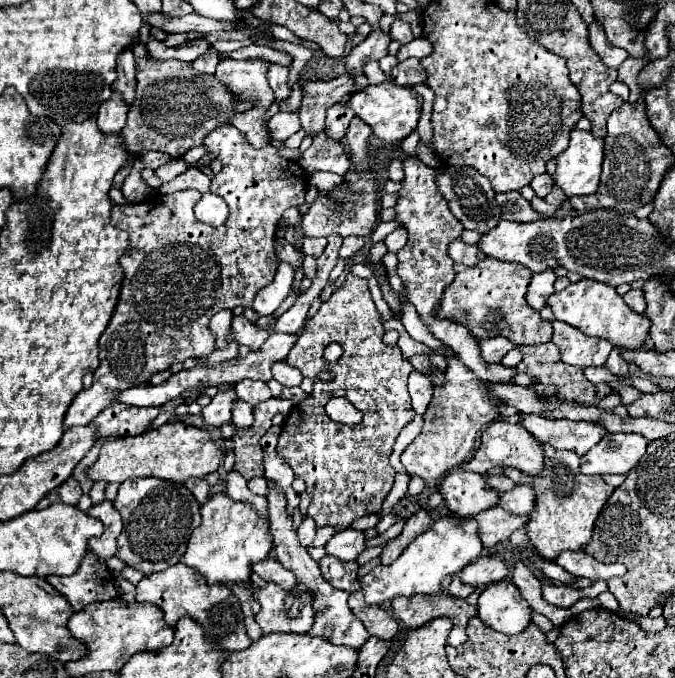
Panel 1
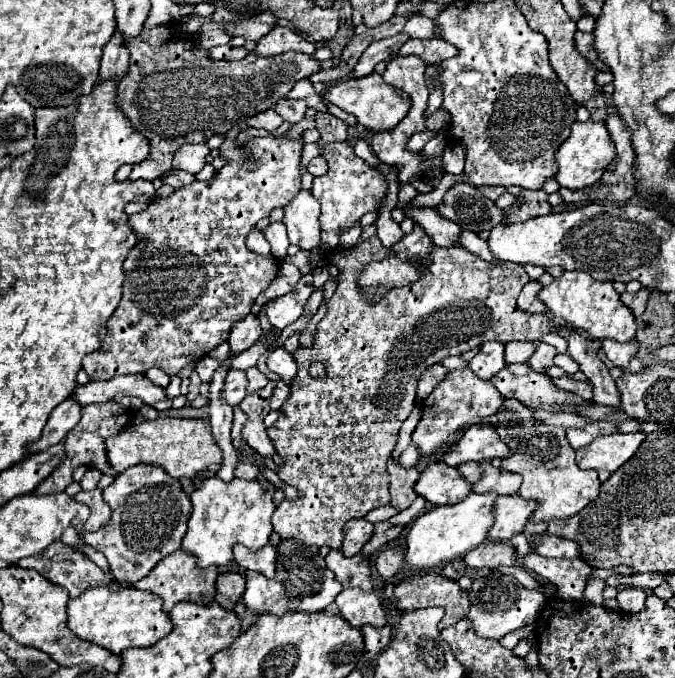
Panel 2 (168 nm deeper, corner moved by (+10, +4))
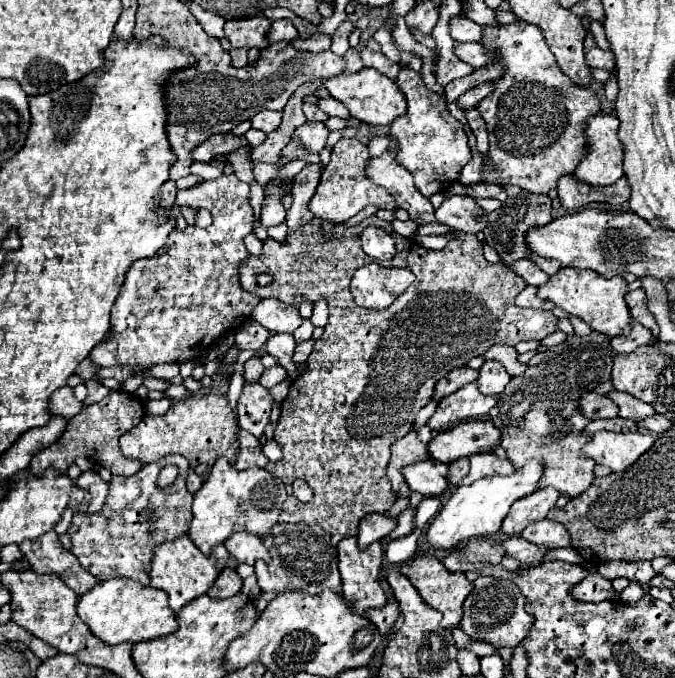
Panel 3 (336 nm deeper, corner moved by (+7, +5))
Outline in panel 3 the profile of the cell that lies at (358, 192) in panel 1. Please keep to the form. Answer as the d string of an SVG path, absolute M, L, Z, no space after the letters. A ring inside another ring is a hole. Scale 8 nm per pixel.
M341 139L333 147L333 155L329 165L325 167L325 173L321 177L321 183L309 201L309 211L313 217L343 223L357 215L365 205L377 205L381 209L395 209L395 199L391 199L389 191L383 191L383 187L375 187L365 175L365 165L369 161L369 149L367 145L359 143L357 139Z

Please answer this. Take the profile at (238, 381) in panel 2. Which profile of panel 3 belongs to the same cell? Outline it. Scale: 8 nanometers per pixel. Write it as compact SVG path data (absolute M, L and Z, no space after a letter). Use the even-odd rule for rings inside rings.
M255 355L255 357L251 357L247 363L245 363L245 381L257 381L259 379L259 375L263 373L263 363L261 363L261 357L259 355Z

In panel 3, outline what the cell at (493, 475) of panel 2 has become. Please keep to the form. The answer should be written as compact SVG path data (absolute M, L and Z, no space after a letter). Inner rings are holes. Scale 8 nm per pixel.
M477 453L471 455L469 459L471 459L471 469L467 477L459 481L459 485L471 485L473 481L487 475L511 475L511 471L515 471L509 459L499 459L495 453Z

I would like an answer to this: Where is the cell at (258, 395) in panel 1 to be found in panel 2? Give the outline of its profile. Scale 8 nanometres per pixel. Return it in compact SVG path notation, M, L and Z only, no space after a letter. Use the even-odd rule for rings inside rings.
M256 368L246 370L246 378L248 378L248 390L246 390L248 394L252 394L252 392L256 392L268 384L268 378L264 374L260 374Z

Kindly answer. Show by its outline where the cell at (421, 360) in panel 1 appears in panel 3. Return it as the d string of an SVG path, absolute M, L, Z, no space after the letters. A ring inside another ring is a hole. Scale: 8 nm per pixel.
M459 367L459 369L451 371L451 375L443 377L443 379L437 383L433 399L441 401L443 397L451 395L453 391L457 391L457 389L465 387L467 383L473 383L473 381L477 381L477 377L479 377L479 371L475 371L475 369L471 369L471 367Z

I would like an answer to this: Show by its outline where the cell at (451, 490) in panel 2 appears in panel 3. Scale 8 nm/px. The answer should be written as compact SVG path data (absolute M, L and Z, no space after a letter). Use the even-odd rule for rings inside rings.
M427 459L403 467L403 477L411 491L419 491L425 497L439 497L449 485L445 479L447 469L447 463L435 463L433 459Z

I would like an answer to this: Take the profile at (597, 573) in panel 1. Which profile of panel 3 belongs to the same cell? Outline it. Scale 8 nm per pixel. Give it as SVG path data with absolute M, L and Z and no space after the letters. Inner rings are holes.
M541 519L537 523L527 525L521 537L525 537L527 541L535 545L545 545L545 547L569 547L571 545L571 537L567 535L567 529L561 523L549 521L549 519Z

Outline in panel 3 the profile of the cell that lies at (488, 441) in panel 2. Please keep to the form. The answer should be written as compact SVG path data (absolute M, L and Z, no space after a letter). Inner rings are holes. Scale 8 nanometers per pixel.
M467 421L437 433L427 443L427 453L435 461L453 463L459 457L491 453L499 443L501 431L491 421Z

